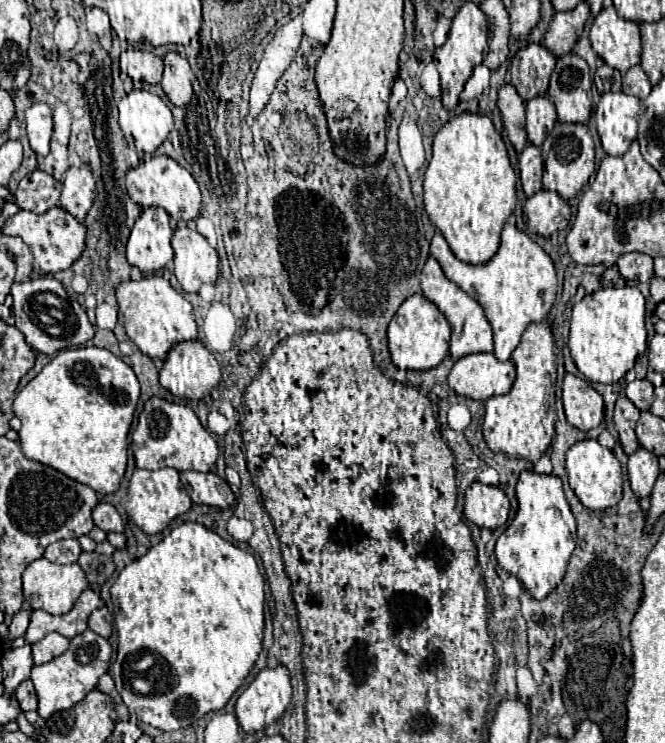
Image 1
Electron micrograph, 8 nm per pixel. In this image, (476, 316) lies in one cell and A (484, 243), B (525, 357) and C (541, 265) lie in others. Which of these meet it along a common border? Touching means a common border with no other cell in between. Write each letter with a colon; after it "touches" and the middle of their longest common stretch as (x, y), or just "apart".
A: apart
B: apart
C: touches (468, 294)

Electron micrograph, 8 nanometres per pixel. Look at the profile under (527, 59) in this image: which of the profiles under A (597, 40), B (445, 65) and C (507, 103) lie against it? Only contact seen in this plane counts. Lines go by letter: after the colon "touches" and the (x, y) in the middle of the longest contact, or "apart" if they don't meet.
A: apart
B: apart
C: touches (518, 92)

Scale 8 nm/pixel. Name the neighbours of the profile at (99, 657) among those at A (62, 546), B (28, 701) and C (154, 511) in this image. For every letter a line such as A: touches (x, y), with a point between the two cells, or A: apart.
A: apart
B: touches (35, 691)
C: apart

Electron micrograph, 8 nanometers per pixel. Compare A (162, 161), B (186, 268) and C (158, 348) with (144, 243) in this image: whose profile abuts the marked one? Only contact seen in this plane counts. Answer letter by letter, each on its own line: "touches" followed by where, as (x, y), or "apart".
A: touches (158, 206)
B: touches (171, 246)
C: touches (151, 272)

